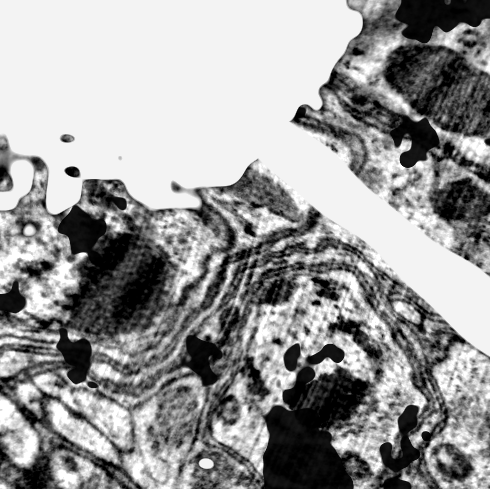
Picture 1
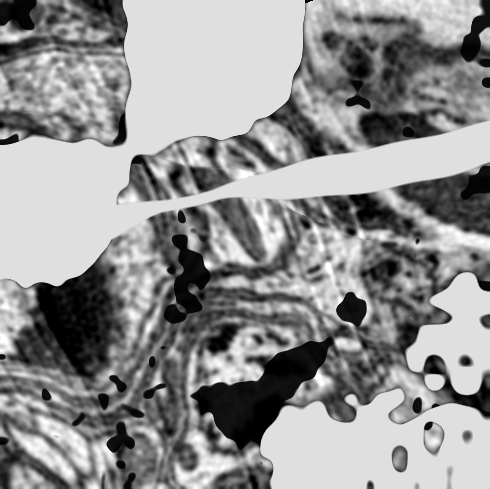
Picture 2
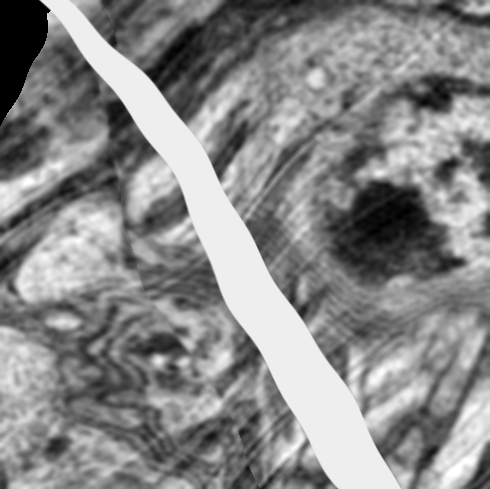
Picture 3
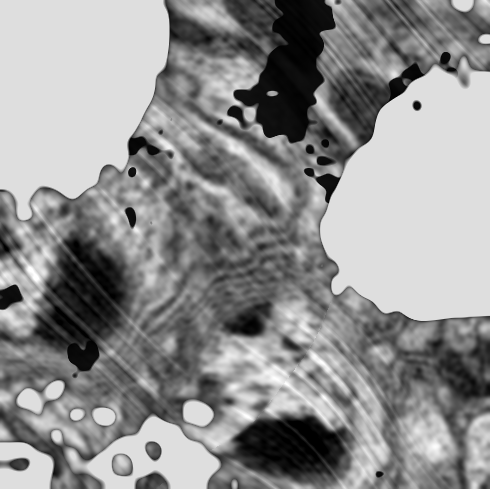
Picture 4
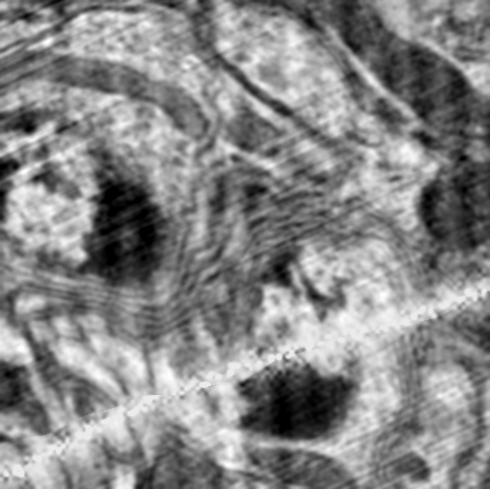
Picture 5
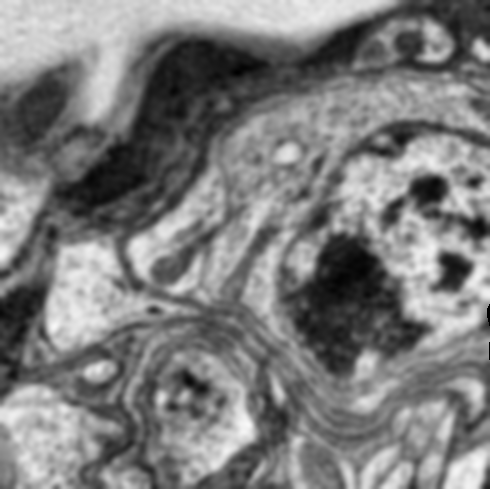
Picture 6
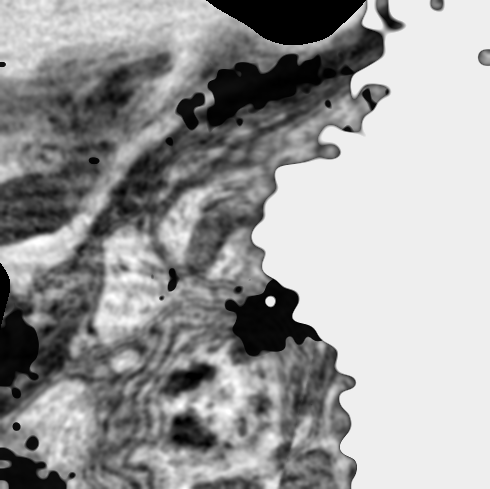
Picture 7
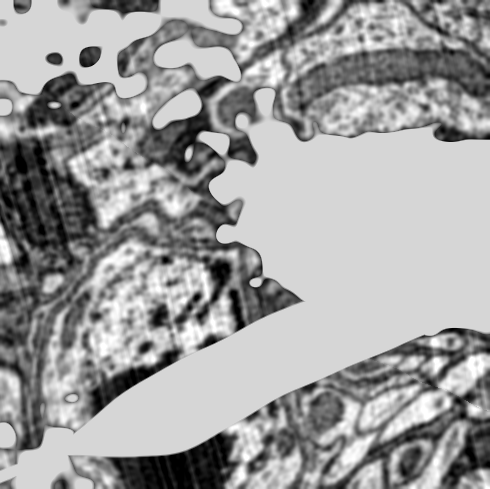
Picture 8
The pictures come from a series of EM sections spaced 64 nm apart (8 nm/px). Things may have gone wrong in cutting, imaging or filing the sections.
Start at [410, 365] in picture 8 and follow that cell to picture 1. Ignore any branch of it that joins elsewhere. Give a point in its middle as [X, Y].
[49, 385]

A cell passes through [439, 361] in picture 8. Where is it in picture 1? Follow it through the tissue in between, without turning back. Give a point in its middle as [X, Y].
[29, 398]

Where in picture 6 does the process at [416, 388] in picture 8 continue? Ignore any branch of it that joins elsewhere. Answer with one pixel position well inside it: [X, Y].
[381, 462]

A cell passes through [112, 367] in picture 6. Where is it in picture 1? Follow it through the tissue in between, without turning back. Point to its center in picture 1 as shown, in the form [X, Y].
[410, 312]

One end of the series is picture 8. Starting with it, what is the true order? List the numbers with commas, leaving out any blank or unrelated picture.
8, 5, 4, 1, 2, 7, 3, 6

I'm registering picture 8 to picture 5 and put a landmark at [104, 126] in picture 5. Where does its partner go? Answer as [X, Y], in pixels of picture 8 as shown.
[375, 123]

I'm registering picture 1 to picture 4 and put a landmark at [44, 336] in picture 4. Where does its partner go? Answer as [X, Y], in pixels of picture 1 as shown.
[73, 312]

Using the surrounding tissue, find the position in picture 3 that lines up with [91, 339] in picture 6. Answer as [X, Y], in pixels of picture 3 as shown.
[63, 299]

